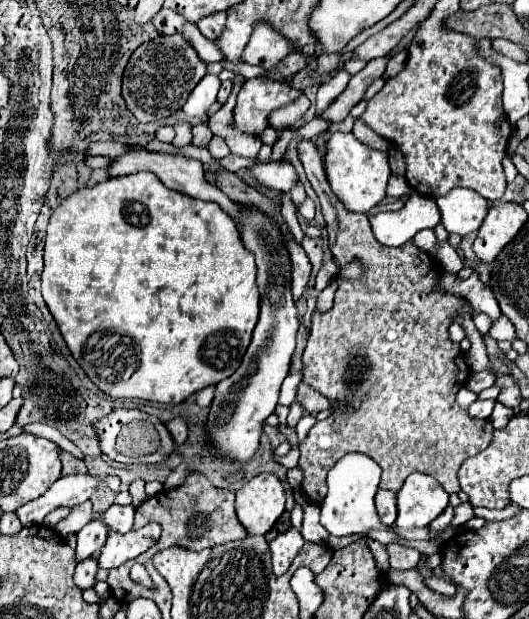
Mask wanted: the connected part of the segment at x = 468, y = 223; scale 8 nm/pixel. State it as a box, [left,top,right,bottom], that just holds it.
[436,188,488,236]

